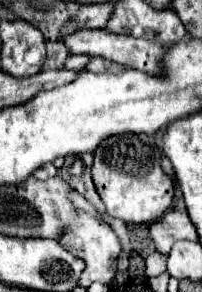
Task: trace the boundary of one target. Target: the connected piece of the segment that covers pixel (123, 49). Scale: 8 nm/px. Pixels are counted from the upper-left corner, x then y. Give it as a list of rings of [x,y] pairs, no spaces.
[[[78,29],[74,33],[62,35],[60,43],[74,55],[84,53],[84,55],[96,55],[96,57],[104,57],[128,67],[138,67],[140,71],[148,71],[148,73],[156,73],[158,71],[158,59],[164,53],[164,45],[154,43],[154,41],[146,41],[146,39],[138,39],[132,35],[118,35],[118,33],[110,33],[106,29]]]

